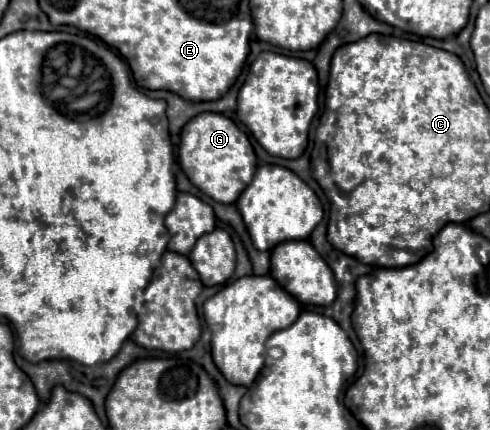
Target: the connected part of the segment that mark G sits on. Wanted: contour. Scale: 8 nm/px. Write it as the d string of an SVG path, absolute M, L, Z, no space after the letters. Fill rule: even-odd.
M202 112L182 128L178 162L194 186L222 204L234 204L256 170L256 154L248 136L230 118L216 112Z

